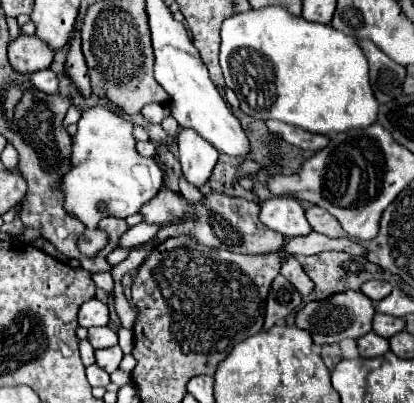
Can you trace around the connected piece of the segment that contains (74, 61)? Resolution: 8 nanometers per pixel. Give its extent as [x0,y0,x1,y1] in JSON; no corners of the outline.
[65,30,91,96]

